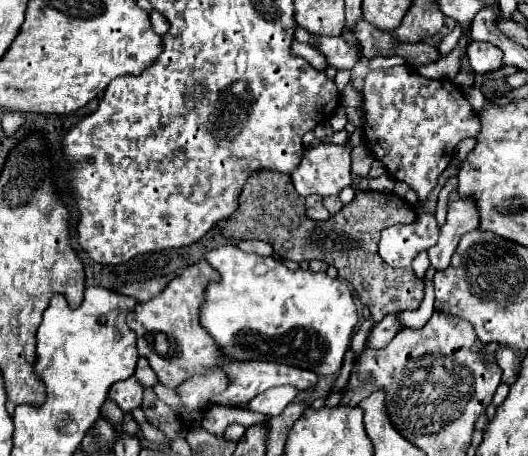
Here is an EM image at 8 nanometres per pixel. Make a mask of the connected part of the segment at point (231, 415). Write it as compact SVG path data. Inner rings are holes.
M212 406L210 410L204 412L202 428L220 436L228 424L242 424L248 428L258 422L262 422L258 412L248 412L242 408L228 408L228 406Z

